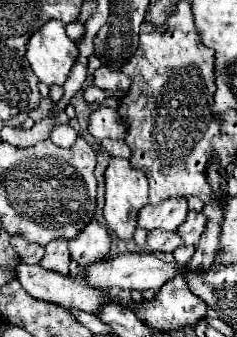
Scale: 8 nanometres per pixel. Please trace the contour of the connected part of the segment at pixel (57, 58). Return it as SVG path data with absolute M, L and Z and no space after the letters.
M50 19L38 31L32 33L26 43L26 59L44 85L62 85L74 65L78 49L74 41L66 37L64 23Z

